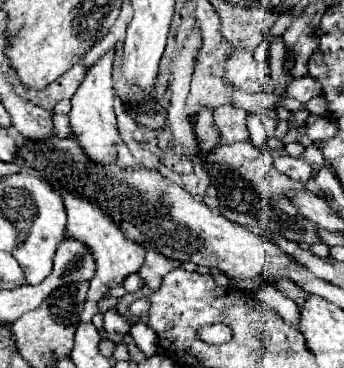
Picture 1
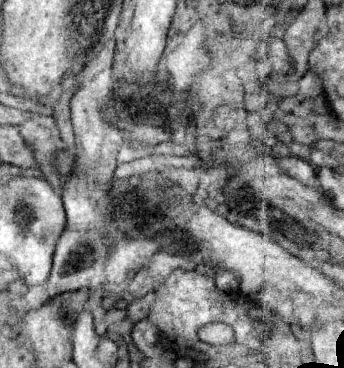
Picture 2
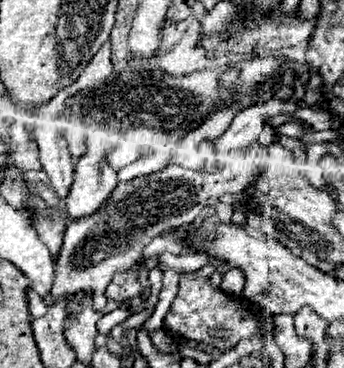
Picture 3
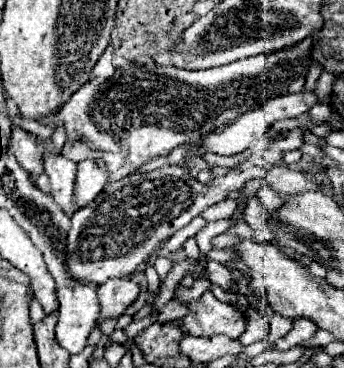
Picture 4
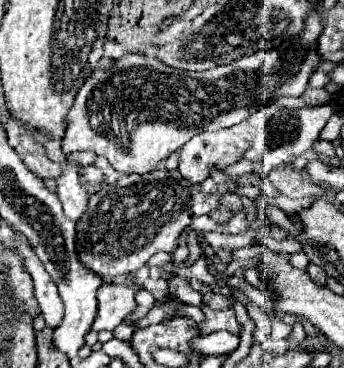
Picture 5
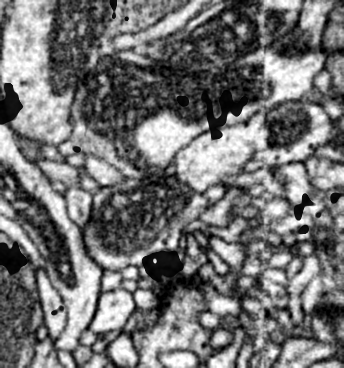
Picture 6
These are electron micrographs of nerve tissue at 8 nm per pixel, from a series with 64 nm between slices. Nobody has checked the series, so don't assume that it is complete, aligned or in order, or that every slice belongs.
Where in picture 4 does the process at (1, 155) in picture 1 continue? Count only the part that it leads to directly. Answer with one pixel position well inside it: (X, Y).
(28, 151)

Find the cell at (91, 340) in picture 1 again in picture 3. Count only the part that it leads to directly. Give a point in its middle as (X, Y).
(81, 329)

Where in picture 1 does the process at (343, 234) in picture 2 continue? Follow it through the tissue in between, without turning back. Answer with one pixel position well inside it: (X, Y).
(313, 208)

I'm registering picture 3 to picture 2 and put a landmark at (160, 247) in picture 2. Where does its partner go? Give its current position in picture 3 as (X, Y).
(164, 248)

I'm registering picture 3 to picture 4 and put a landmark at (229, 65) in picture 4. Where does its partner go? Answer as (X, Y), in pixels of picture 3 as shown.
(225, 64)

